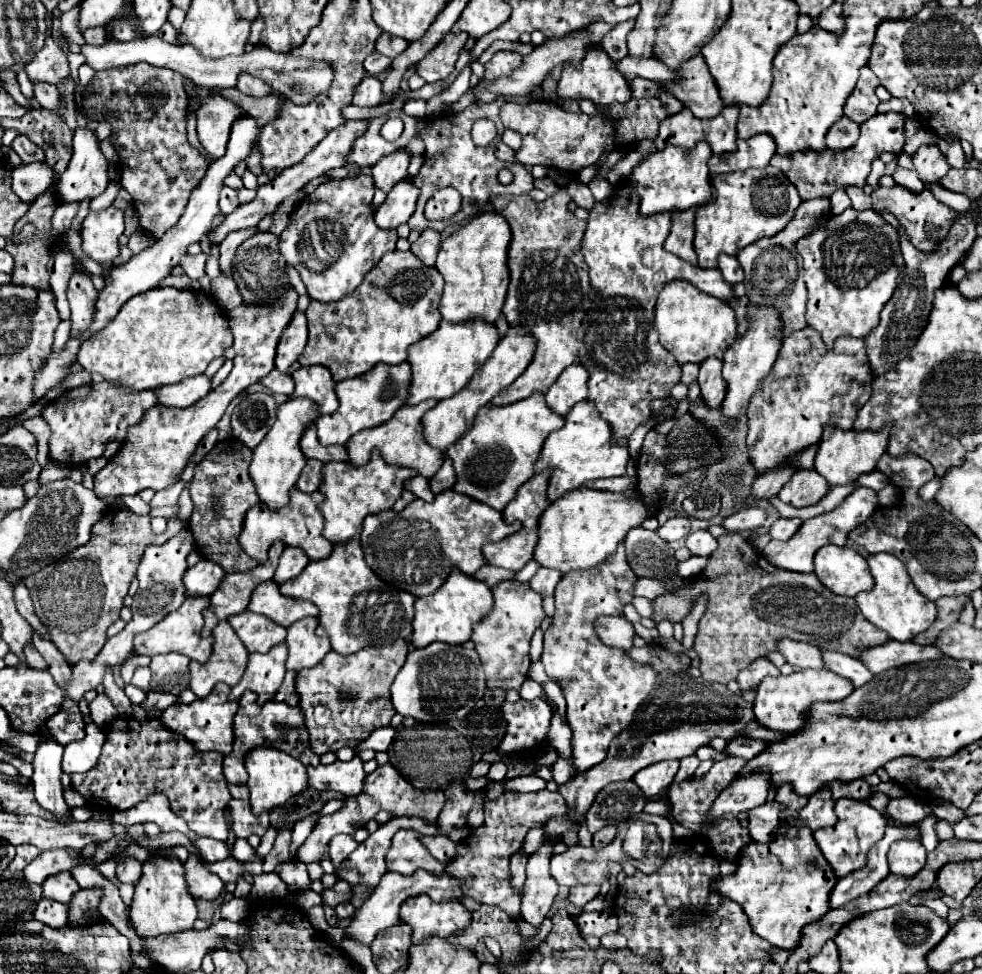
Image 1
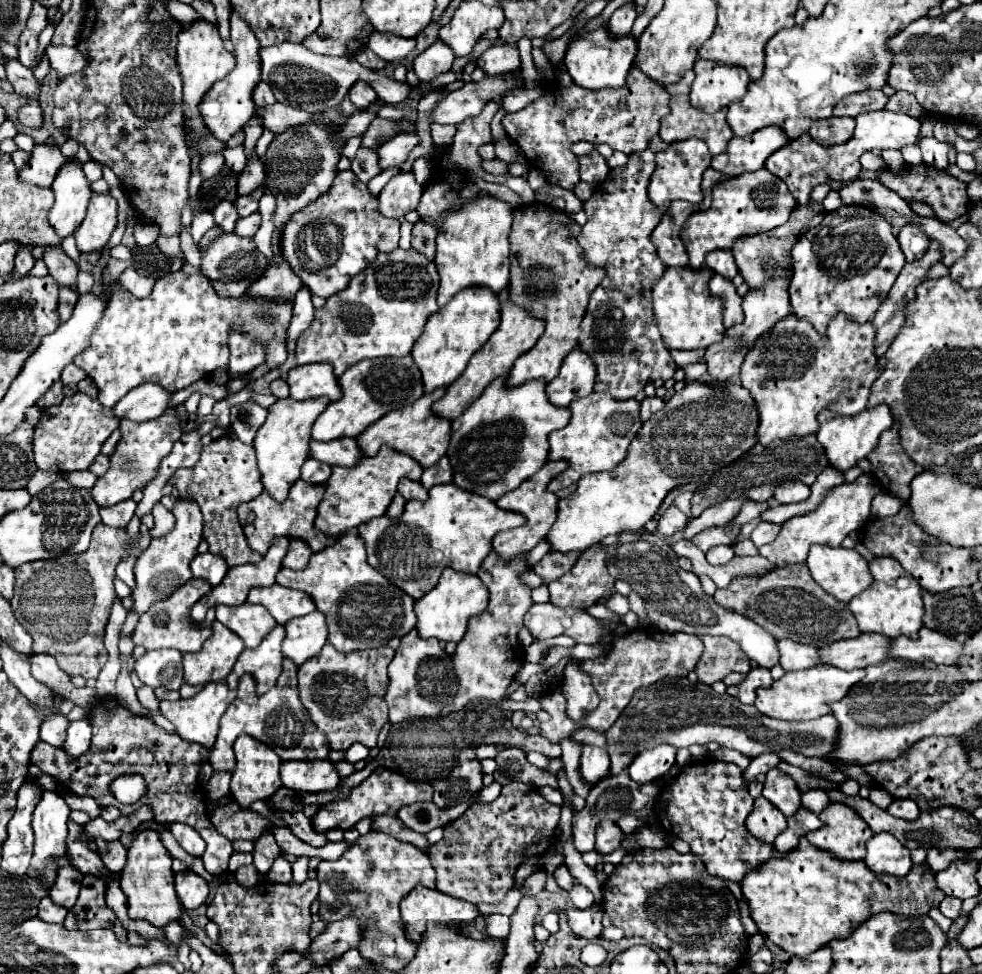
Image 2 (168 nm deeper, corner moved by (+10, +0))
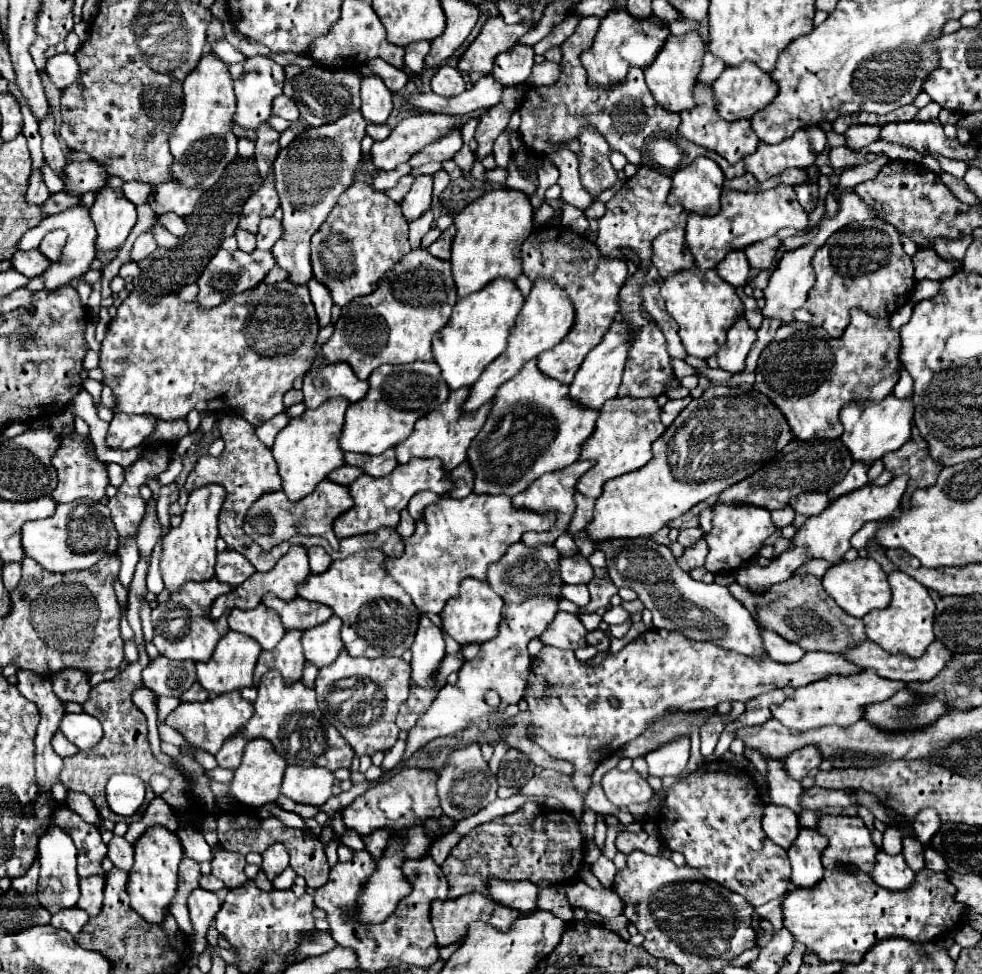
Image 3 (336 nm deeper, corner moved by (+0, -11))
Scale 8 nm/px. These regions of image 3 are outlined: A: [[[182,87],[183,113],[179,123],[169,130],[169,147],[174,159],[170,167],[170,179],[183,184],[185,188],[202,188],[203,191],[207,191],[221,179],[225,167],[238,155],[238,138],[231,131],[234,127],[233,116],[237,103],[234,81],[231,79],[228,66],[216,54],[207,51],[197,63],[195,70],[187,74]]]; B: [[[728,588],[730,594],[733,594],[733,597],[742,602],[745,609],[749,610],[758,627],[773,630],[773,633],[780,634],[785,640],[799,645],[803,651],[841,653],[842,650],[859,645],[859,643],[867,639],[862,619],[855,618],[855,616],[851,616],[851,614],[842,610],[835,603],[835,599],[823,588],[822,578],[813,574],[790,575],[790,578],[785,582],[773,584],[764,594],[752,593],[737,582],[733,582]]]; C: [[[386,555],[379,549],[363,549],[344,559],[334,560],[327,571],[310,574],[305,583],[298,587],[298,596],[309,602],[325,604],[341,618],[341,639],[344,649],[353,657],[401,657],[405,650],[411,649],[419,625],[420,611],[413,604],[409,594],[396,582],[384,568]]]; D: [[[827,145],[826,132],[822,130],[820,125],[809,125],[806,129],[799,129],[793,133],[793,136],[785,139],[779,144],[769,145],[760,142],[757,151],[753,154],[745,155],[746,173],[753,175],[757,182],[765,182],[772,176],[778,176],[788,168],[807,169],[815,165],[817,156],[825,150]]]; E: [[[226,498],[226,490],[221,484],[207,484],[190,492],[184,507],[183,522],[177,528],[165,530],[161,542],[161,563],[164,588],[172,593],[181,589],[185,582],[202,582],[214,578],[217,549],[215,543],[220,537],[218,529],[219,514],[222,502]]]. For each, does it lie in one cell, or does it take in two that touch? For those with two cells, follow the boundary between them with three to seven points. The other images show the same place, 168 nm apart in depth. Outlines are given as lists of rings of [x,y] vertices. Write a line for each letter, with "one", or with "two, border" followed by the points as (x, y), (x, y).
A: one
B: one
C: one
D: one
E: one

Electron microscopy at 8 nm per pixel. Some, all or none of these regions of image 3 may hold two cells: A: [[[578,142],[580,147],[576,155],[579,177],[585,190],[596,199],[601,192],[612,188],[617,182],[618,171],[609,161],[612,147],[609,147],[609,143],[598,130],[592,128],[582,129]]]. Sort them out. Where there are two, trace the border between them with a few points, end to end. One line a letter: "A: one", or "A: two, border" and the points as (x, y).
A: one

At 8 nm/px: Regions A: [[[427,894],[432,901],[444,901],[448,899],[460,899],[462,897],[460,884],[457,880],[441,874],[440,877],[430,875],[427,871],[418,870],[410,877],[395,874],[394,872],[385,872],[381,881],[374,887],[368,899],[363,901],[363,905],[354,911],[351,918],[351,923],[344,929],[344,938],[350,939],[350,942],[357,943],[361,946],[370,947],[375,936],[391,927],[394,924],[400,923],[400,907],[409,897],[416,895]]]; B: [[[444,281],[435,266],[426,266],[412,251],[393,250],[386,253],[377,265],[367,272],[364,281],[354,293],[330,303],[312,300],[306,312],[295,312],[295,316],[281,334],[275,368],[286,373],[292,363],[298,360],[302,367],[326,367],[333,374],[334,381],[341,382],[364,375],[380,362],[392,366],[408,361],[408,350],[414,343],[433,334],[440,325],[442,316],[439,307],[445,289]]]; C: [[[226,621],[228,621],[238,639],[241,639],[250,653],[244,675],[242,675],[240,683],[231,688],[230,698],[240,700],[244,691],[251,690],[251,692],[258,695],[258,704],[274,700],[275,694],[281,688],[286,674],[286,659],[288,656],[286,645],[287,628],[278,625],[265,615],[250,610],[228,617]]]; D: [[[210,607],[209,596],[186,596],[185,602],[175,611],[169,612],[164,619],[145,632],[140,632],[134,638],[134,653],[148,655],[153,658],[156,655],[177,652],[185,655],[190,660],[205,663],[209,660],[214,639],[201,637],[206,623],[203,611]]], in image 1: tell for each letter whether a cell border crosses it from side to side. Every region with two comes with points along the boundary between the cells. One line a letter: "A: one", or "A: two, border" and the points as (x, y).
A: one
B: two, border (306, 312), (307, 341), (298, 359)
C: two, border (285, 642), (283, 641), (272, 646), (264, 653), (252, 652), (250, 654)
D: one

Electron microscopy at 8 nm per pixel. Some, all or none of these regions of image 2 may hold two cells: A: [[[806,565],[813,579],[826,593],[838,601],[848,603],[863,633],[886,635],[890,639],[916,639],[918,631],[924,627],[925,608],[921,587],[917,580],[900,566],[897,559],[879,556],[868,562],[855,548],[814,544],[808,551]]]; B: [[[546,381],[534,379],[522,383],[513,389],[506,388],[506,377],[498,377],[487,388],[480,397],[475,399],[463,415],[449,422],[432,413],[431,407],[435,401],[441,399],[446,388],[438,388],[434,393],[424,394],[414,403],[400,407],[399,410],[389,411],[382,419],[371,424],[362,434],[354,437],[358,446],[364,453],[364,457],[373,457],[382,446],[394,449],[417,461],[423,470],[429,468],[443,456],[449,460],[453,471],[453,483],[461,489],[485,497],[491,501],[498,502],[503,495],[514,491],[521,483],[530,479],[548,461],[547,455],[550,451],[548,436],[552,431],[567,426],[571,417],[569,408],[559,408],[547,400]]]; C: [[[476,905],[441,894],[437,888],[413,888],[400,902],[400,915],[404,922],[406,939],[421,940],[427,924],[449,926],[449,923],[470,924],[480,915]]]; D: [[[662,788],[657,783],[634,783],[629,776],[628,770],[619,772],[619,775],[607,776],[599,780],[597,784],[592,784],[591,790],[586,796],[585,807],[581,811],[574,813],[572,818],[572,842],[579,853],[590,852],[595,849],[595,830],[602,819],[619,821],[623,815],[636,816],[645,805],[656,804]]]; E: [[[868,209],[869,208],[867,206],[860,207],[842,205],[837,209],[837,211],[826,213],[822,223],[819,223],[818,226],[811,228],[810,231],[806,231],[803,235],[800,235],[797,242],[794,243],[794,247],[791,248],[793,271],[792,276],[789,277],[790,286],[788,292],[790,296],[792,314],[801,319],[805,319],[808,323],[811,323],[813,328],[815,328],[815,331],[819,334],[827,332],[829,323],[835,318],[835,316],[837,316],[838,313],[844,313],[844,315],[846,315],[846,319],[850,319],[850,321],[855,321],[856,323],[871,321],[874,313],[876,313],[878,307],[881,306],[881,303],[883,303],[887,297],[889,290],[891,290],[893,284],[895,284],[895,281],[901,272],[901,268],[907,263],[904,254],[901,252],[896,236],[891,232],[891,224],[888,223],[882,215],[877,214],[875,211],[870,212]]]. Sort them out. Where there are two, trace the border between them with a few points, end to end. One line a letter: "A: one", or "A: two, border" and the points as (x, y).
A: two, border (868, 562), (868, 570), (872, 576), (872, 581), (854, 596), (848, 604)
B: two, border (450, 422), (450, 436), (445, 452), (446, 455)
C: one
D: one
E: one

